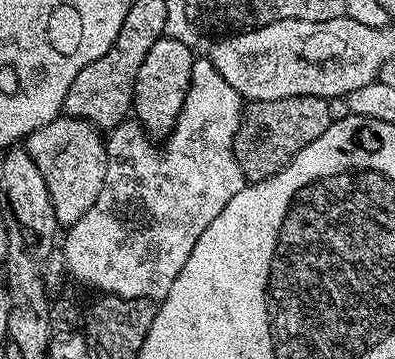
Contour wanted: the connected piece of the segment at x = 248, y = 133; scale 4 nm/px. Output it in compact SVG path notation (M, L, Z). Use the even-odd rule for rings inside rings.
M281 97L277 101L248 102L239 117L233 153L244 180L260 183L273 177L305 145L317 141L333 121L332 104L321 97Z

